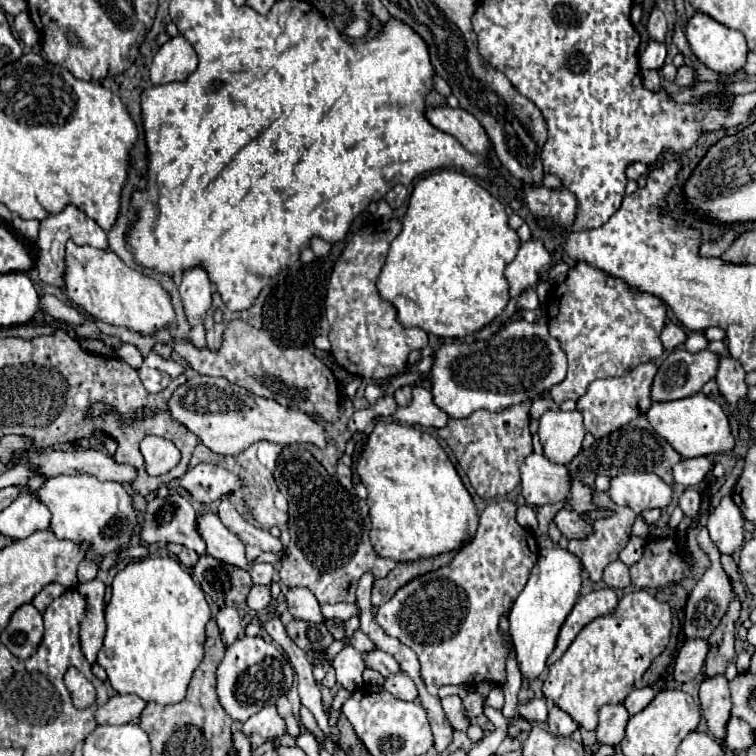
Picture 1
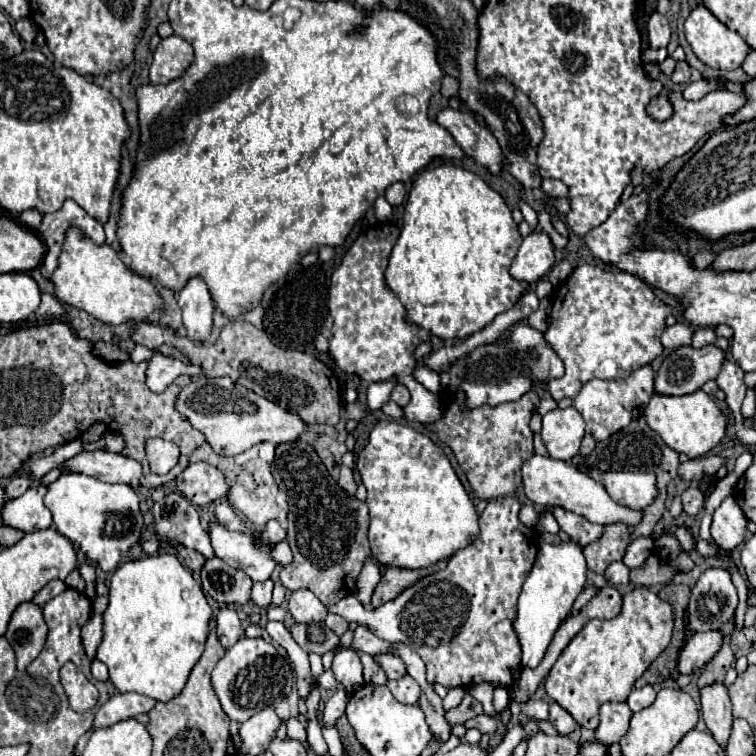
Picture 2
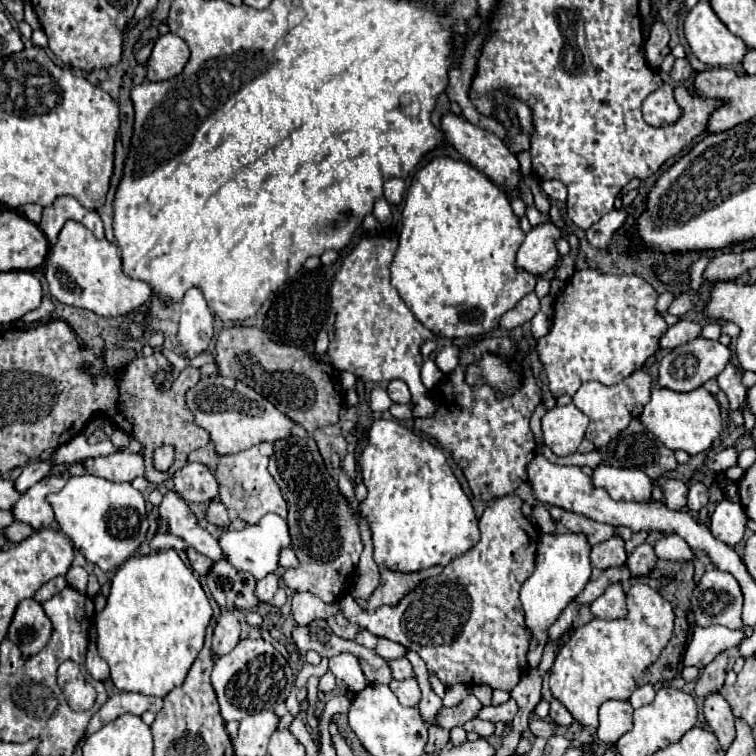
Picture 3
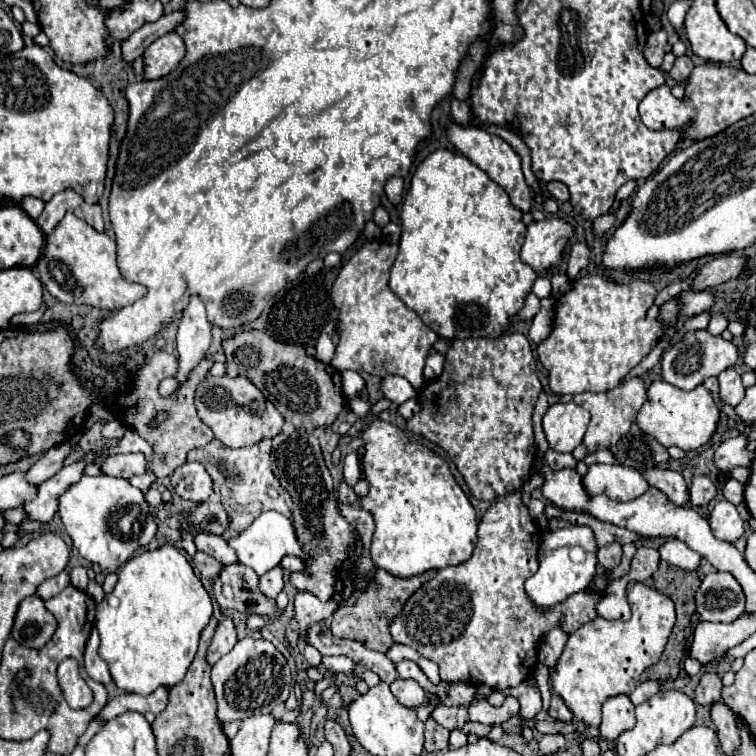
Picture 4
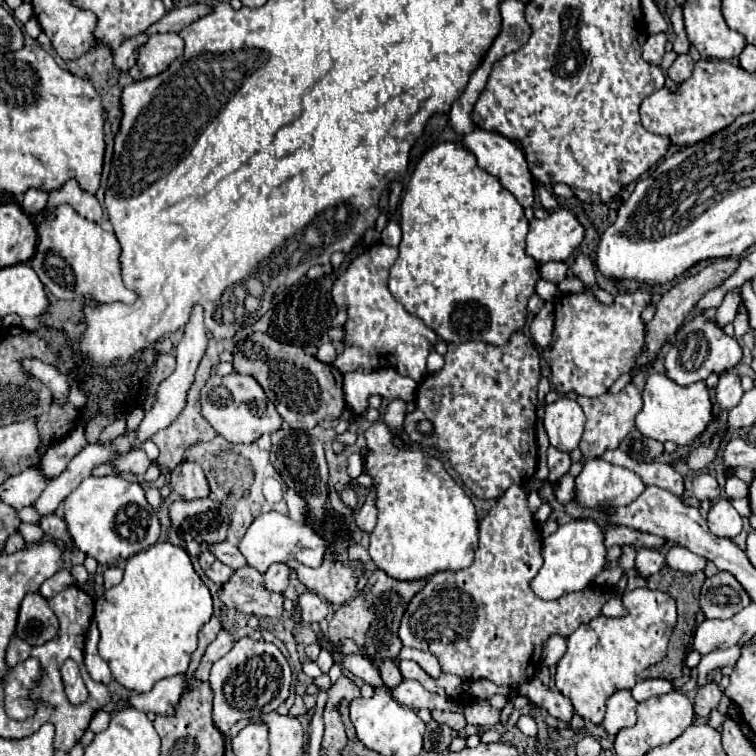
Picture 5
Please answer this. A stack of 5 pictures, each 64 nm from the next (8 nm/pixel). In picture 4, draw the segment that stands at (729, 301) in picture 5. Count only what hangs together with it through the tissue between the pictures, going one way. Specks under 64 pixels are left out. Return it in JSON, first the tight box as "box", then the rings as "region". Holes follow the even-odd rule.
{"box":[708,314,728,336],"region":[[[716,314],[712,320],[710,320],[710,324],[708,324],[708,332],[712,334],[712,336],[720,336],[724,330],[726,330],[726,326],[728,326],[728,318],[724,316],[724,314]]]}

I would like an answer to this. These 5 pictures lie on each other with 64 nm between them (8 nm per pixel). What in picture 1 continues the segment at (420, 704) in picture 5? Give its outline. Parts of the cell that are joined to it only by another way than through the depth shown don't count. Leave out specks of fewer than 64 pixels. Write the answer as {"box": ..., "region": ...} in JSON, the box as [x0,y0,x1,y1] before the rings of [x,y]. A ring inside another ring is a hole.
{"box":[384,672,418,700],"region":[[[396,672],[396,674],[388,676],[384,682],[384,688],[400,700],[416,700],[418,698],[416,684],[412,682],[412,678],[406,672]]]}

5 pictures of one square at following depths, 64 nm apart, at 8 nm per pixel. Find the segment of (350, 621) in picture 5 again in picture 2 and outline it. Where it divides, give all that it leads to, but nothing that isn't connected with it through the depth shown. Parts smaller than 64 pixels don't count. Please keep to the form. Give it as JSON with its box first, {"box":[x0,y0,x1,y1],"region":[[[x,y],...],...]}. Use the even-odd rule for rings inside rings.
{"box":[326,560,448,636],"region":[[[440,560],[428,568],[416,568],[416,570],[410,570],[410,568],[396,568],[396,566],[388,566],[382,580],[378,582],[374,594],[372,594],[372,606],[380,606],[392,598],[396,598],[404,588],[412,586],[416,580],[432,574],[432,572],[438,572],[438,570],[444,570],[448,564],[448,560]],[[328,614],[328,616],[326,616],[326,626],[328,626],[328,628],[332,628],[338,636],[340,636],[340,634],[344,634],[344,632],[346,632],[346,628],[348,628],[348,626],[346,626],[346,622],[344,622],[340,616],[336,616],[336,614]]]}

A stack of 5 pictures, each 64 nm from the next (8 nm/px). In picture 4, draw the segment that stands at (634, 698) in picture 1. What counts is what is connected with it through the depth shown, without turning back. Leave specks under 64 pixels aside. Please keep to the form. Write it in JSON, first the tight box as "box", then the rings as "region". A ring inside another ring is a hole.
{"box":[630,680,660,706],"region":[[[652,680],[642,682],[642,684],[630,694],[630,700],[632,700],[634,706],[638,706],[638,704],[642,704],[642,702],[648,702],[658,690],[660,690],[660,684],[658,684],[658,682],[652,682]]]}

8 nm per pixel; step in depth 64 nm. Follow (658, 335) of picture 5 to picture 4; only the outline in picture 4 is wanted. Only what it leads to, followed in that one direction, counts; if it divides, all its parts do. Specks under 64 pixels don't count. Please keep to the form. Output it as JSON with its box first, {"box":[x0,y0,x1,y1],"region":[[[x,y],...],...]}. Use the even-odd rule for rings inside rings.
{"box":[660,254,748,328],"region":[[[718,254],[702,266],[702,270],[698,272],[698,276],[692,284],[692,290],[700,292],[704,288],[718,286],[730,278],[738,278],[742,274],[742,270],[746,268],[746,264],[748,264],[748,258],[744,258],[744,256]],[[676,300],[672,302],[666,302],[662,308],[660,308],[660,314],[662,314],[662,322],[672,328],[672,324],[678,320],[678,306],[676,306]]]}

